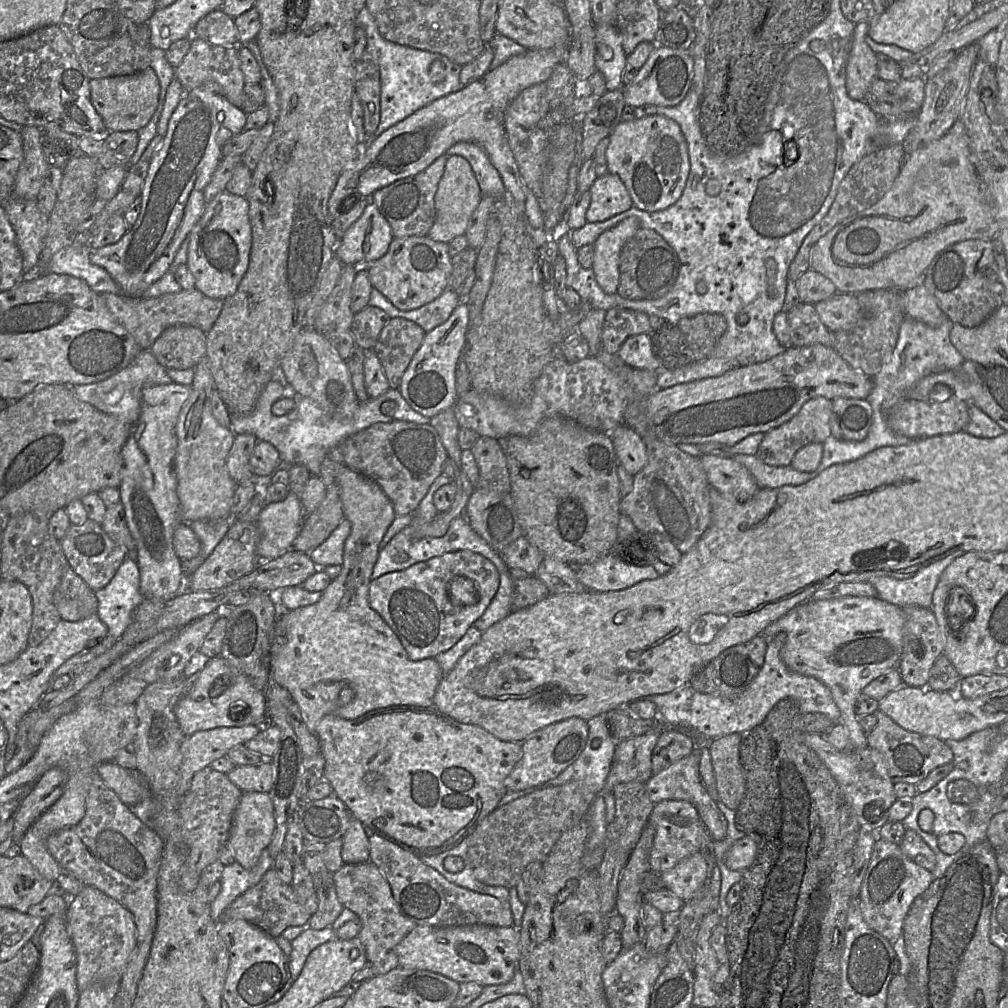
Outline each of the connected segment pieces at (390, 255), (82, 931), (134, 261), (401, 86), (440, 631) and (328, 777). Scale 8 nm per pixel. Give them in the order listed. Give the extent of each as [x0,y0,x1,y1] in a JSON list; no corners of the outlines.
[[366,236,452,311],[65,885,136,994],[91,88,247,297],[356,8,463,137],[369,550,500,661],[314,705,523,855]]

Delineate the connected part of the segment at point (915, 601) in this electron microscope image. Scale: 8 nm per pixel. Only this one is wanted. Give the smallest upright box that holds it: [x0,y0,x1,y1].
[871,551,965,609]

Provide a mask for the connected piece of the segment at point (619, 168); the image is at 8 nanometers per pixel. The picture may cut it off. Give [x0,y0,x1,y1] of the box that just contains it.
[606,115,690,212]

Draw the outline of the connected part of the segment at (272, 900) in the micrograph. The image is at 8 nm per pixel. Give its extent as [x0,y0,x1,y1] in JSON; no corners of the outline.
[220,868,311,938]

